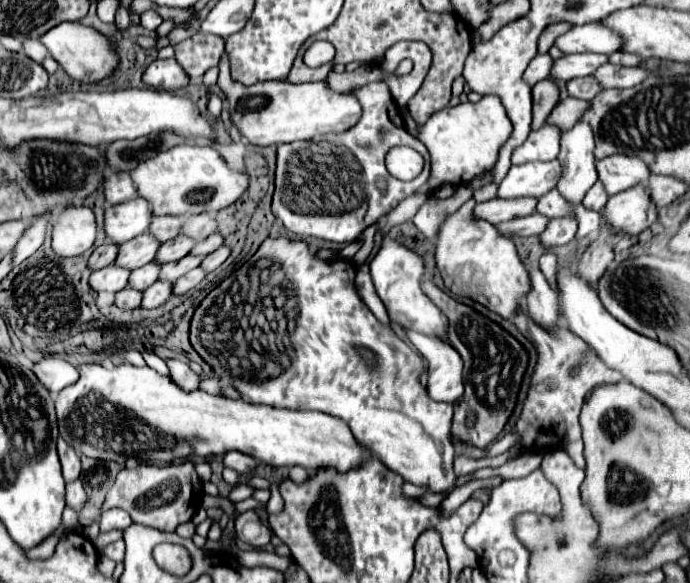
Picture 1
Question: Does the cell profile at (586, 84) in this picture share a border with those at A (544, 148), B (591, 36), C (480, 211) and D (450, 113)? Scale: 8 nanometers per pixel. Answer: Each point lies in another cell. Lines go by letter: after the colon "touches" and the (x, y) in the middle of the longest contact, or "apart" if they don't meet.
A: apart
B: apart
C: apart
D: apart

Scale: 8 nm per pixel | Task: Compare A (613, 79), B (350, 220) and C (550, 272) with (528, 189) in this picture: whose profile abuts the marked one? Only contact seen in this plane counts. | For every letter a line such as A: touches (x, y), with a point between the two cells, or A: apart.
A: apart
B: apart
C: apart

